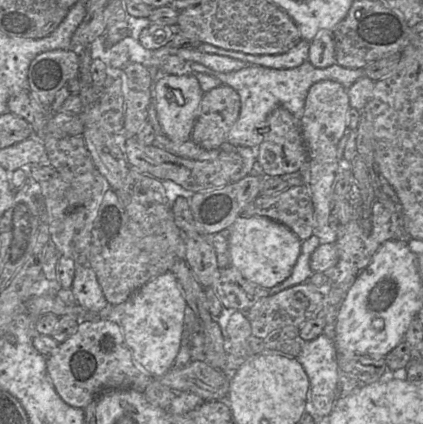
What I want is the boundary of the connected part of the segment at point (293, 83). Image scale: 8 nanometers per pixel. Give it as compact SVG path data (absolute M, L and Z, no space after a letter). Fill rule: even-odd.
M309 61L292 69L272 69L258 65L248 65L237 71L218 72L200 63L189 62L190 68L200 70L216 77L221 84L235 89L240 96L240 115L228 133L227 141L234 146L244 146L257 149L262 143L268 127L268 117L277 108L285 108L300 122L304 113L305 101L310 87L322 80L332 80L344 88L350 88L359 78L365 76L364 68L345 68L337 63L326 67L316 68Z

